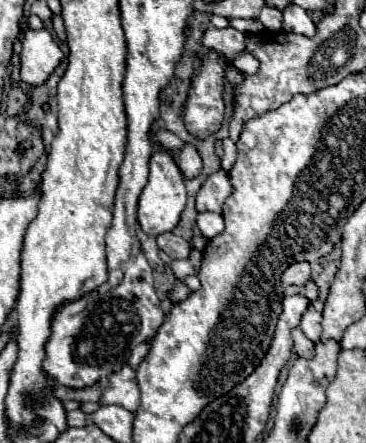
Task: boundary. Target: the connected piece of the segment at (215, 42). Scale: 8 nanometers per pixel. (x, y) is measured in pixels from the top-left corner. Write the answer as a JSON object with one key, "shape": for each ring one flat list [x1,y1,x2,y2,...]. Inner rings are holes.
{"shape":[[210,27,204,31,200,43,206,51,222,53,228,61,232,61,238,53,244,51,244,37,240,31,236,31,232,27,226,27,226,29]]}

